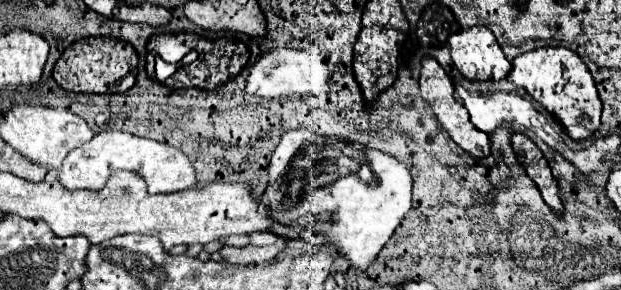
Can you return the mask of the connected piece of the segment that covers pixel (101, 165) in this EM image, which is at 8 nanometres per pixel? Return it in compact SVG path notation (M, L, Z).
M103 132L85 146L71 150L59 170L59 182L69 190L85 188L99 192L105 188L105 180L117 170L139 174L147 182L149 192L181 192L197 186L197 172L191 160L179 148L125 132Z

